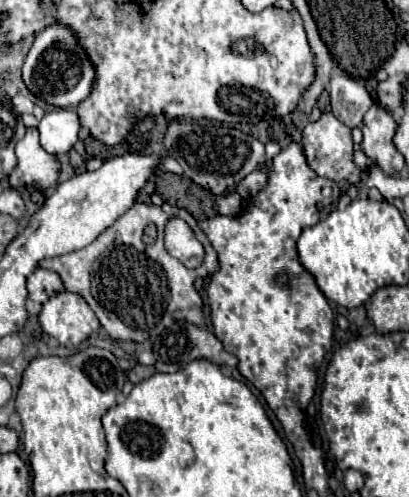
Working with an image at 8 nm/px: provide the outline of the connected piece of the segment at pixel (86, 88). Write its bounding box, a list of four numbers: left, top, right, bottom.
[23,23,95,107]

